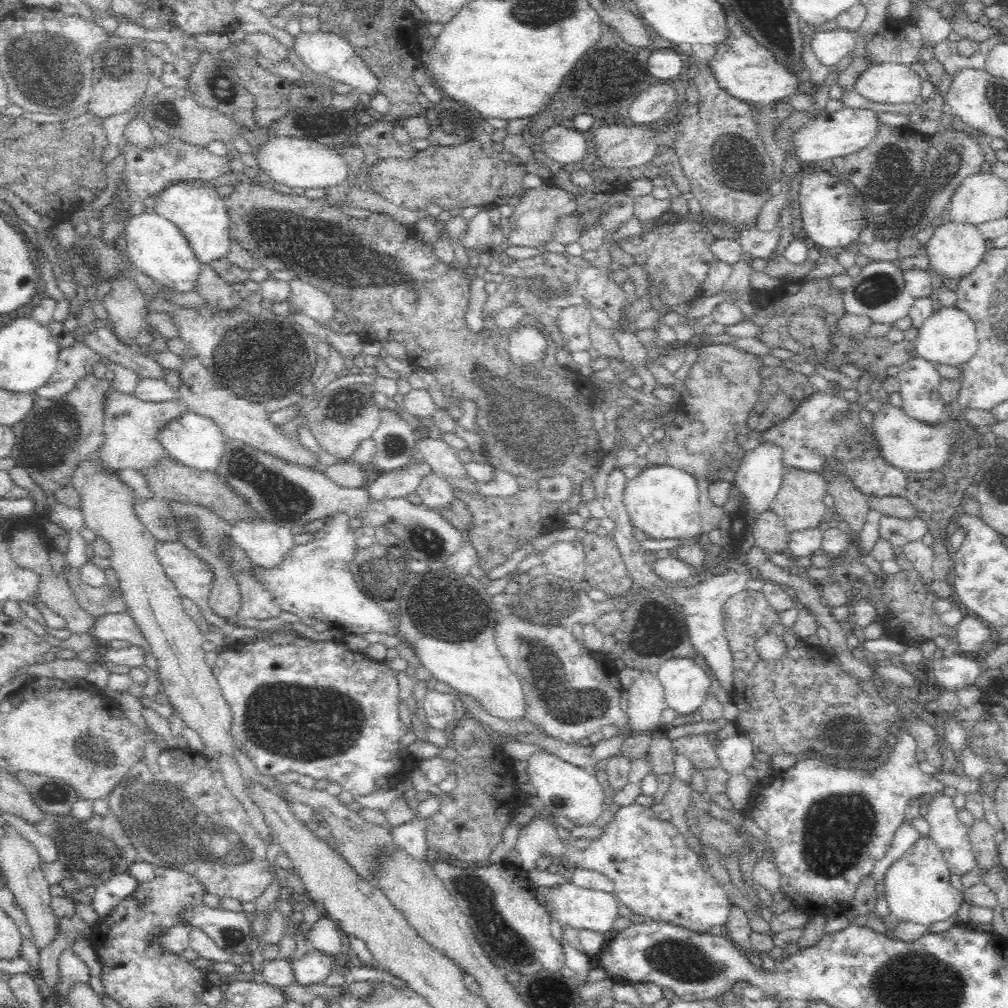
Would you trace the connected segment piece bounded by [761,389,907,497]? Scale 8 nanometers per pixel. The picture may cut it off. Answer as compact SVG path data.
M818 389L810 398L807 398L787 419L780 421L762 432L762 442L780 448L780 456L783 466L794 467L800 470L821 472L822 466L828 464L832 471L845 472L856 486L866 496L899 496L905 495L907 490L906 475L903 471L889 465L880 458L876 445L872 440L873 414L861 408L856 402L850 405L842 396L827 393L824 389Z

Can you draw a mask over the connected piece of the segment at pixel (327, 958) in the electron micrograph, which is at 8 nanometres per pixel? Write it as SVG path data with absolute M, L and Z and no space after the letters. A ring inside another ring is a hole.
M310 947L301 958L294 959L291 963L295 980L302 986L322 983L335 970L334 964L340 958L345 958L344 953L332 956Z

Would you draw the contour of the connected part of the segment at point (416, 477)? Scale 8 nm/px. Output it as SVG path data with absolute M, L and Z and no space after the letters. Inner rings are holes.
M415 457L412 462L396 470L384 471L373 480L366 489L374 500L386 498L407 499L410 493L417 490L424 475L435 472L421 457Z

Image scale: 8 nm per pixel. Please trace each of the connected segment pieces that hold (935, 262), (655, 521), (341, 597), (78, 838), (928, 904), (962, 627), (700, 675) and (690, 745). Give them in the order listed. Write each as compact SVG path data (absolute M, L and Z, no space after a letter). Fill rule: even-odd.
M950 221L934 229L934 235L928 242L923 243L923 247L923 252L930 258L928 270L934 270L941 279L945 276L954 278L954 280L956 278L962 280L962 278L968 278L968 274L972 274L976 266L980 266L989 248L989 243L979 232L977 226Z
M648 465L639 475L626 481L623 502L636 530L652 540L680 538L702 540L700 499L697 482L690 474L668 465Z
M336 512L332 520L314 533L308 544L295 544L282 556L280 564L264 568L253 564L250 575L256 583L270 593L272 602L280 610L296 615L299 622L313 627L325 621L330 628L340 628L344 633L366 634L366 632L390 632L394 621L384 609L374 604L356 585L354 577L348 573L346 564L354 554L354 529L350 526L350 517L346 513Z
M70 814L58 817L61 817L61 822L56 822L55 830L56 826L60 826L61 833L54 840L56 843L55 848L57 849L57 860L66 865L66 868L72 873L80 889L105 883L114 872L127 872L128 864L136 860L137 854L135 846L126 838L123 824L118 822L116 817L106 816L106 818L101 818L95 815L90 822L79 822L72 818Z
M921 836L902 858L890 865L883 878L890 914L899 921L908 920L925 927L956 915L963 898L956 887L951 885L951 876L940 849L928 836Z
M967 614L956 626L952 650L966 656L979 656L982 644L995 638L988 626L974 614Z
M671 658L657 670L667 708L680 716L699 711L706 701L713 683L706 672L692 658Z
M708 733L672 739L671 745L678 755L687 757L693 767L703 770L721 767L714 744L709 741Z

